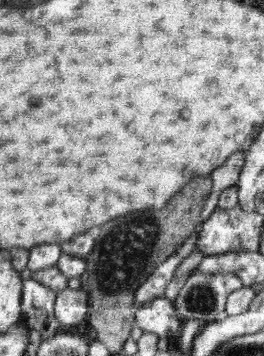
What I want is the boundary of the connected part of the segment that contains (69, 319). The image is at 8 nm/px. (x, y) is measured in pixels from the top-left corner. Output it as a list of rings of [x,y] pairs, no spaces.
[[[83,287],[60,290],[53,304],[53,317],[61,327],[71,327],[82,323],[88,315],[89,296]]]

